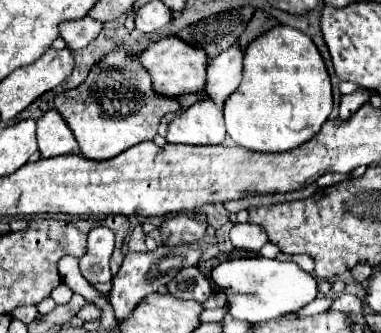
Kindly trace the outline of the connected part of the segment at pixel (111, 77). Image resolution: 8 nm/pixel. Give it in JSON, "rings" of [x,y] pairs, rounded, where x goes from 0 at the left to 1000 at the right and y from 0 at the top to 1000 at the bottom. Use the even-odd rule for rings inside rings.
{"rings":[[[325,150],[289,156],[231,222],[252,234],[142,294],[147,330],[163,342],[210,432],[210,462],[231,480],[289,480],[367,426],[404,420],[420,354],[446,330],[472,330],[462,294],[415,294],[415,282],[399,282],[388,222],[357,198],[357,174],[362,168],[341,168]]]}

